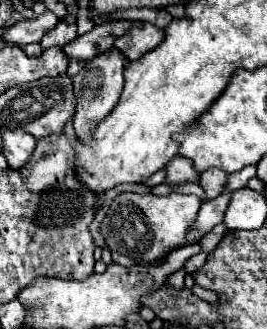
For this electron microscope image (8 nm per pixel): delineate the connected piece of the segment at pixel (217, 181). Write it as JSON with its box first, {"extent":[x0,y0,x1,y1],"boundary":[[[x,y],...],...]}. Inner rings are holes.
{"extent":[201,169,229,199],"boundary":[[[207,169],[201,175],[201,187],[207,193],[207,199],[215,199],[217,195],[223,193],[225,185],[227,185],[227,177],[229,173],[223,173],[221,169]]]}

